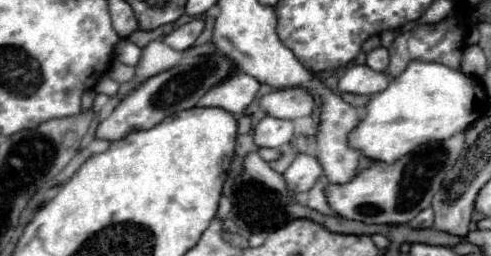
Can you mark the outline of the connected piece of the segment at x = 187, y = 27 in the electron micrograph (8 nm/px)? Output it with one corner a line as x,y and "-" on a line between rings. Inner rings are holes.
195,18
183,26
179,26
177,30
173,30
171,34
165,36
165,44
171,46
173,50
187,50
189,46
193,46
193,42
199,38
199,34
205,28
205,20
203,18

